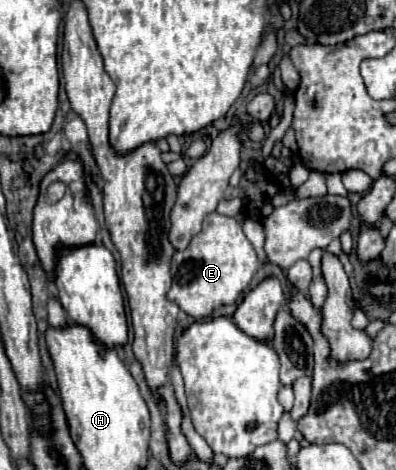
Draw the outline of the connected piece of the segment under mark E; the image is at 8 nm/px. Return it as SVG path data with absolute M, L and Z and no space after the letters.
M211 212L203 220L201 232L193 236L189 246L183 252L175 252L171 262L173 286L167 298L195 320L201 320L219 306L239 302L257 268L259 260L255 248L243 234L241 224L235 218Z

